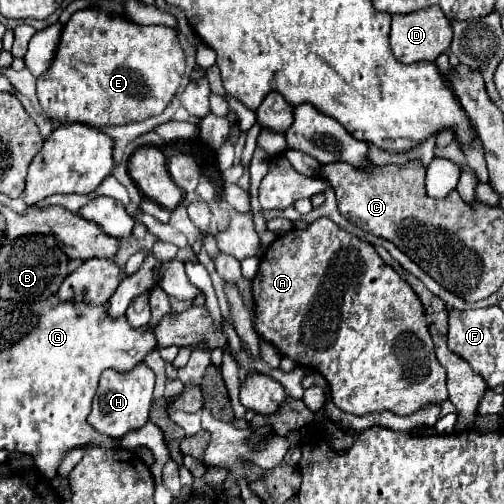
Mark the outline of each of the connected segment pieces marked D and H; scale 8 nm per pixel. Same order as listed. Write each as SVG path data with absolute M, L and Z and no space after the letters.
M438 6L422 8L412 14L396 14L392 16L392 30L390 30L390 48L400 62L420 62L430 60L434 62L442 52L448 50L452 42L452 28L450 20Z
M140 362L130 372L118 374L112 370L102 372L98 392L92 402L92 412L88 416L88 424L102 434L112 438L122 438L130 430L138 430L148 422L150 408L152 408L152 390L154 390L154 372Z

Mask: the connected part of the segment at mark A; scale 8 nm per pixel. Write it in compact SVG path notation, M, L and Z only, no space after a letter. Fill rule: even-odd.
M318 218L316 222L310 224L308 230L290 230L280 234L264 252L264 256L260 258L260 268L258 274L252 280L252 296L254 296L254 312L256 312L256 326L254 330L270 344L274 344L282 356L294 360L298 366L316 370L328 380L328 386L332 388L332 402L342 410L342 412L350 412L350 414L368 414L368 412L382 412L382 410L390 410L396 412L400 416L406 416L408 412L416 412L416 408L422 408L424 404L428 404L428 400L440 400L444 402L448 398L446 392L446 372L444 368L440 368L436 354L434 354L434 344L428 332L428 324L424 318L424 310L422 310L422 302L418 300L418 296L414 294L414 290L410 288L410 284L388 264L384 264L384 260L376 254L374 246L368 244L362 238L352 236L350 232L338 228L332 220L328 218Z

